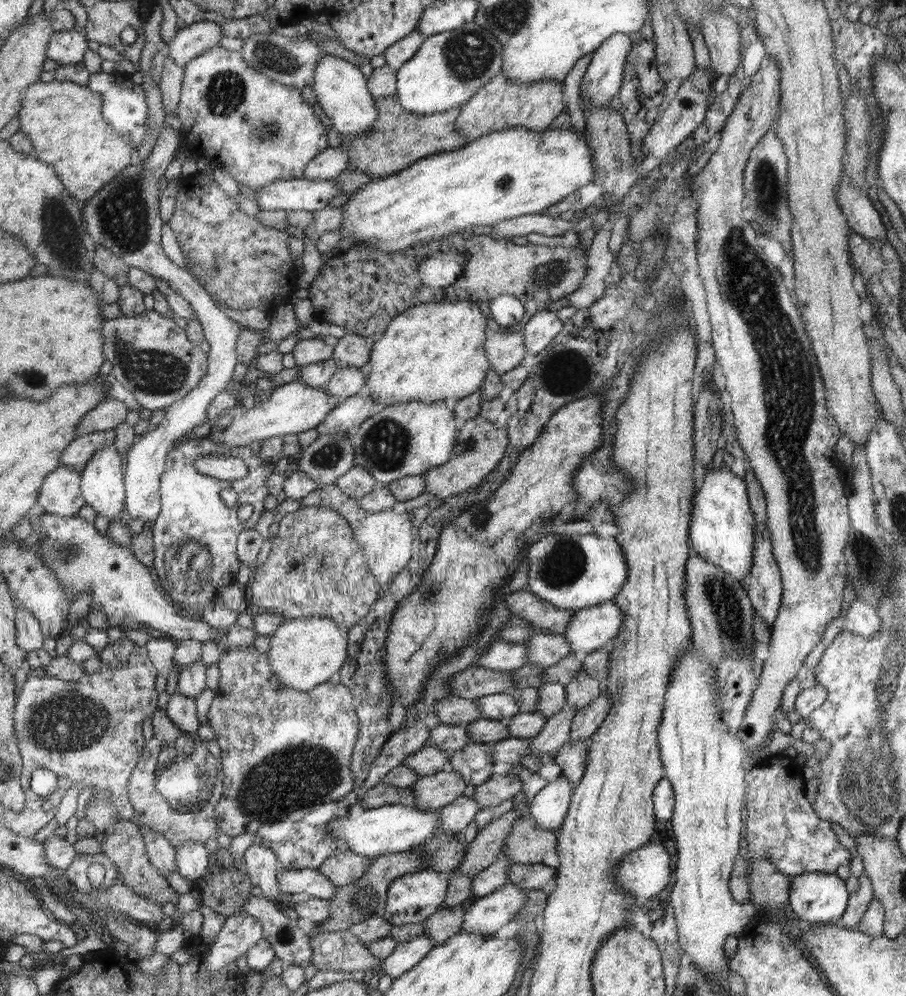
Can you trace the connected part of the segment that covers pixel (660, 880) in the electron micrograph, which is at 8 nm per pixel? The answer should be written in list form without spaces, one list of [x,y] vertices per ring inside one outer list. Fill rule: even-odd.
[[[658,844],[637,848],[622,860],[616,879],[636,899],[654,899],[670,882],[670,854]]]

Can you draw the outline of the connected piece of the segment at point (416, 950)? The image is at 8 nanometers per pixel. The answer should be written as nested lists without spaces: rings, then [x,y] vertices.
[[[425,935],[398,943],[396,950],[381,962],[382,974],[393,979],[406,974],[430,952],[432,947],[434,946],[431,940]]]

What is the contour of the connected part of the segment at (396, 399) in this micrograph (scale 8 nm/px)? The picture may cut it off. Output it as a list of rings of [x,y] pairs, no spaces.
[[[469,301],[424,303],[402,312],[372,345],[366,366],[371,399],[389,405],[409,400],[434,404],[479,391],[491,368],[485,352],[486,325],[480,307]]]

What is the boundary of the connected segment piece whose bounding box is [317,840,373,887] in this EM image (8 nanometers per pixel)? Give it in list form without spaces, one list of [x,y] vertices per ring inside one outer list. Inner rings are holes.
[[[339,840],[338,853],[327,859],[317,870],[334,886],[343,887],[365,876],[372,864],[372,858],[348,850],[345,840]]]

